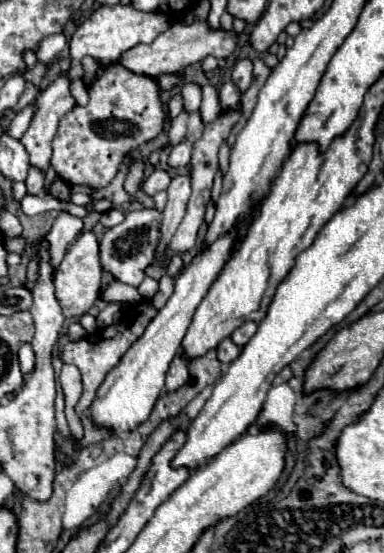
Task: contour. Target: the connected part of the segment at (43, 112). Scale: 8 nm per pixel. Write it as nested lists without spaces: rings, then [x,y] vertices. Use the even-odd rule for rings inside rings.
[[[57,78],[47,90],[43,90],[35,104],[33,120],[27,132],[19,138],[29,154],[29,164],[47,172],[51,160],[51,140],[57,132],[61,116],[65,116],[75,106],[75,100],[69,92],[69,78]]]

